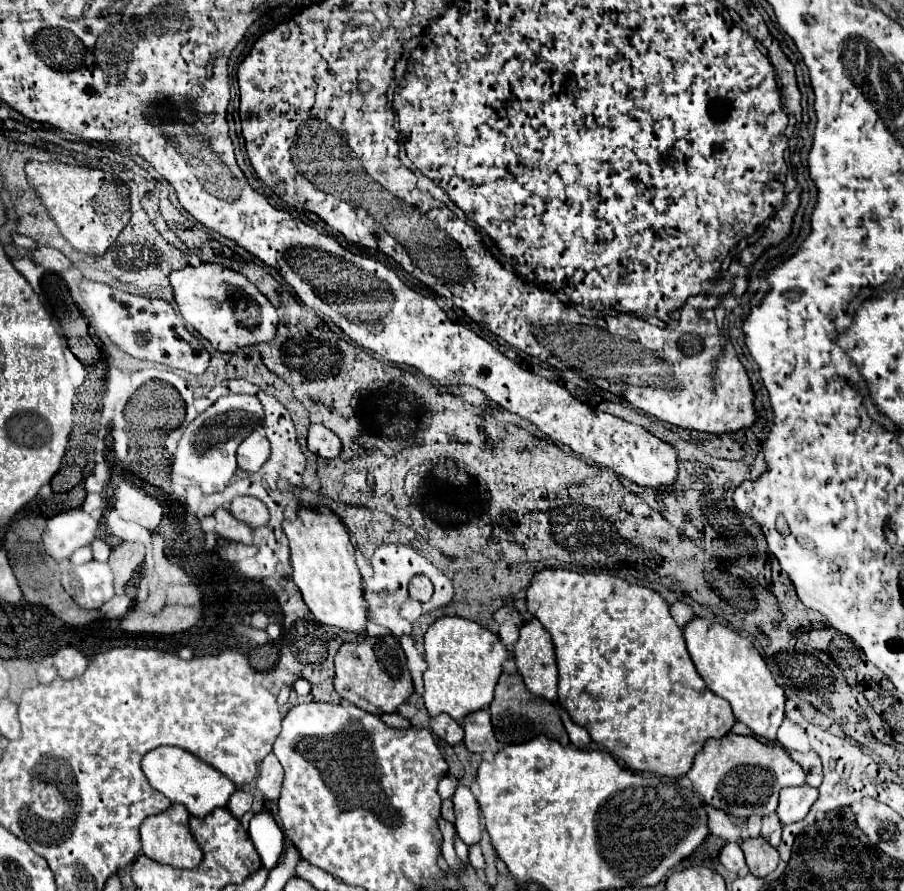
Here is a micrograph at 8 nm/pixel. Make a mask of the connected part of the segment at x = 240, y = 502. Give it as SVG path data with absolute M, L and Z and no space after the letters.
M234 497L230 513L250 527L262 527L268 523L268 509L254 497Z

